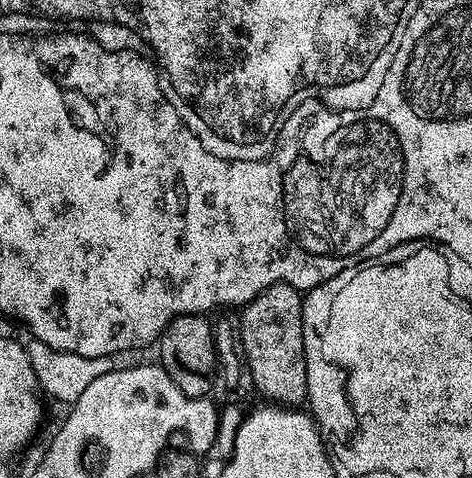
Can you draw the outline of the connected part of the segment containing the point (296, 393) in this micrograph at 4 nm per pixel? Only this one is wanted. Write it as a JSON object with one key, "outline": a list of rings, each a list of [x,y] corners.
{"outline":[[[276,282],[239,311],[243,361],[248,364],[255,393],[261,394],[269,403],[285,408],[299,407],[308,397],[302,336],[303,307],[301,291],[284,282]]]}

